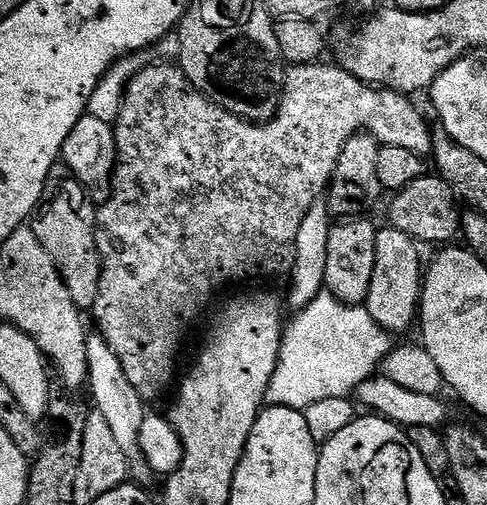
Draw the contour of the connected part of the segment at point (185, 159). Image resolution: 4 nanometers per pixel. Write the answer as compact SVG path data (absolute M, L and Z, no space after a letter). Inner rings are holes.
M176 63L145 64L140 72L130 79L124 92L124 102L120 113L116 116L116 170L112 176L112 193L103 201L96 211L96 242L100 252L100 286L96 306L91 309L91 316L96 316L99 336L106 339L110 351L118 355L118 363L122 363L122 371L126 371L126 379L134 383L141 397L156 397L176 377L176 356L180 353L180 344L188 333L188 328L204 313L204 308L212 301L215 293L223 291L227 285L236 280L260 281L263 277L280 277L289 272L292 262L296 260L296 244L298 231L302 228L302 219L306 219L306 211L327 190L332 183L332 176L338 167L338 159L342 155L342 147L357 133L367 131L380 142L381 146L401 145L406 151L414 151L414 155L427 158L432 151L433 130L428 129L428 121L416 110L411 96L397 93L395 89L373 87L359 81L352 73L347 73L339 64L294 65L287 70L284 79L284 94L280 100L280 109L271 121L257 123L244 121L235 117L230 111L218 107L209 97L203 97L186 79Z

